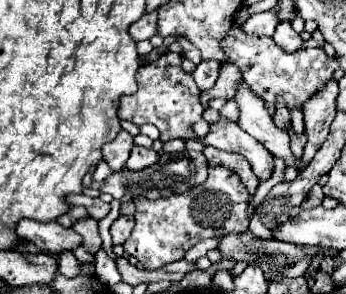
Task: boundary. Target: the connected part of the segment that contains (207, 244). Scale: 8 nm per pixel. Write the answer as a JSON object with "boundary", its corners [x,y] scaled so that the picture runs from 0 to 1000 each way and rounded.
{"boundary":[[[598,813],[598,820],[581,820],[569,833],[558,833],[540,861],[535,861],[535,888],[546,895],[564,895],[575,874],[587,874],[598,854],[621,847],[627,840],[627,813]]]}

